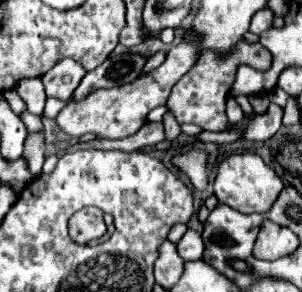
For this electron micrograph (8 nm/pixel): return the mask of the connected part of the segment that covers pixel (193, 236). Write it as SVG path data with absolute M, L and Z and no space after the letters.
M187 230L187 234L177 244L177 252L183 260L201 260L203 250L205 250L205 246L203 246L201 234L195 230Z

